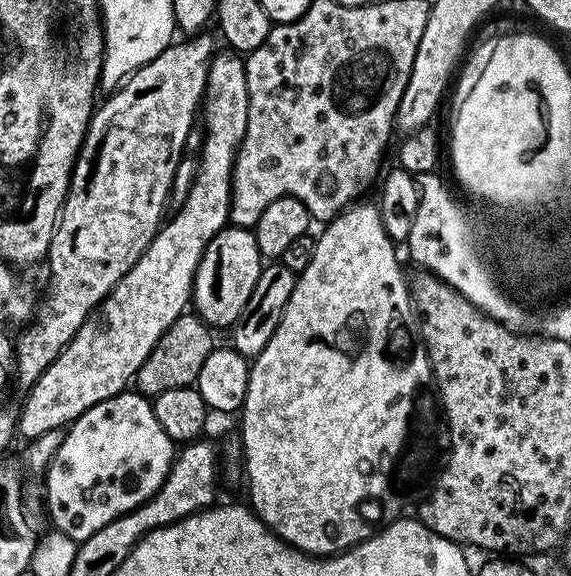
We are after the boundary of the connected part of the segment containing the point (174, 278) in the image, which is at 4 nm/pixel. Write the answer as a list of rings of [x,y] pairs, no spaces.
[[[231,49],[217,50],[212,56],[212,64],[208,70],[208,90],[206,92],[206,106],[202,111],[202,127],[208,132],[204,135],[204,152],[202,150],[198,155],[198,170],[195,172],[195,179],[192,188],[189,189],[189,195],[178,210],[171,216],[168,222],[161,226],[159,234],[156,235],[154,241],[150,243],[146,249],[146,253],[142,253],[142,257],[138,257],[138,261],[130,269],[130,273],[126,273],[126,277],[122,277],[122,281],[118,281],[118,285],[114,288],[106,298],[101,301],[100,306],[89,315],[86,322],[78,329],[78,333],[68,342],[67,349],[55,359],[46,369],[46,373],[42,373],[42,377],[38,377],[38,381],[34,386],[27,388],[26,395],[28,400],[24,403],[24,408],[18,411],[18,431],[21,436],[25,435],[25,440],[31,441],[42,437],[42,433],[50,433],[51,431],[59,431],[67,428],[76,422],[82,413],[86,413],[94,405],[98,405],[102,401],[112,399],[119,395],[135,380],[138,369],[142,365],[142,361],[146,361],[146,357],[150,357],[150,349],[154,349],[154,345],[158,345],[158,341],[162,337],[162,333],[166,333],[166,329],[170,329],[170,325],[174,325],[174,321],[180,315],[185,314],[186,308],[189,306],[192,297],[192,286],[195,283],[196,270],[198,269],[204,250],[210,245],[212,238],[230,223],[230,212],[232,209],[232,166],[236,164],[236,152],[240,149],[240,143],[244,140],[244,134],[248,129],[248,86],[246,85],[246,69],[244,68],[244,59],[237,52]]]

